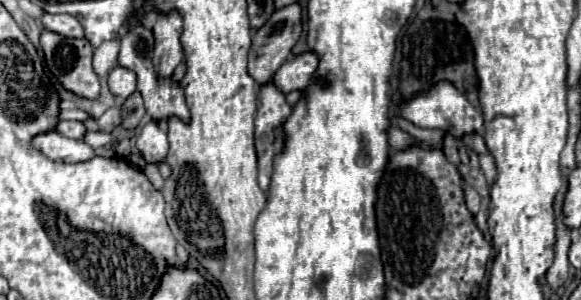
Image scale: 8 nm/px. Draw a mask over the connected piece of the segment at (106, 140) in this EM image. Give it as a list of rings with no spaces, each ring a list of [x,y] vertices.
[[[89,131],[89,133],[85,133],[85,137],[83,137],[83,141],[87,143],[87,145],[91,145],[93,149],[97,149],[97,147],[105,147],[106,145],[116,145],[112,139],[111,134],[109,133],[93,133],[93,131]]]

